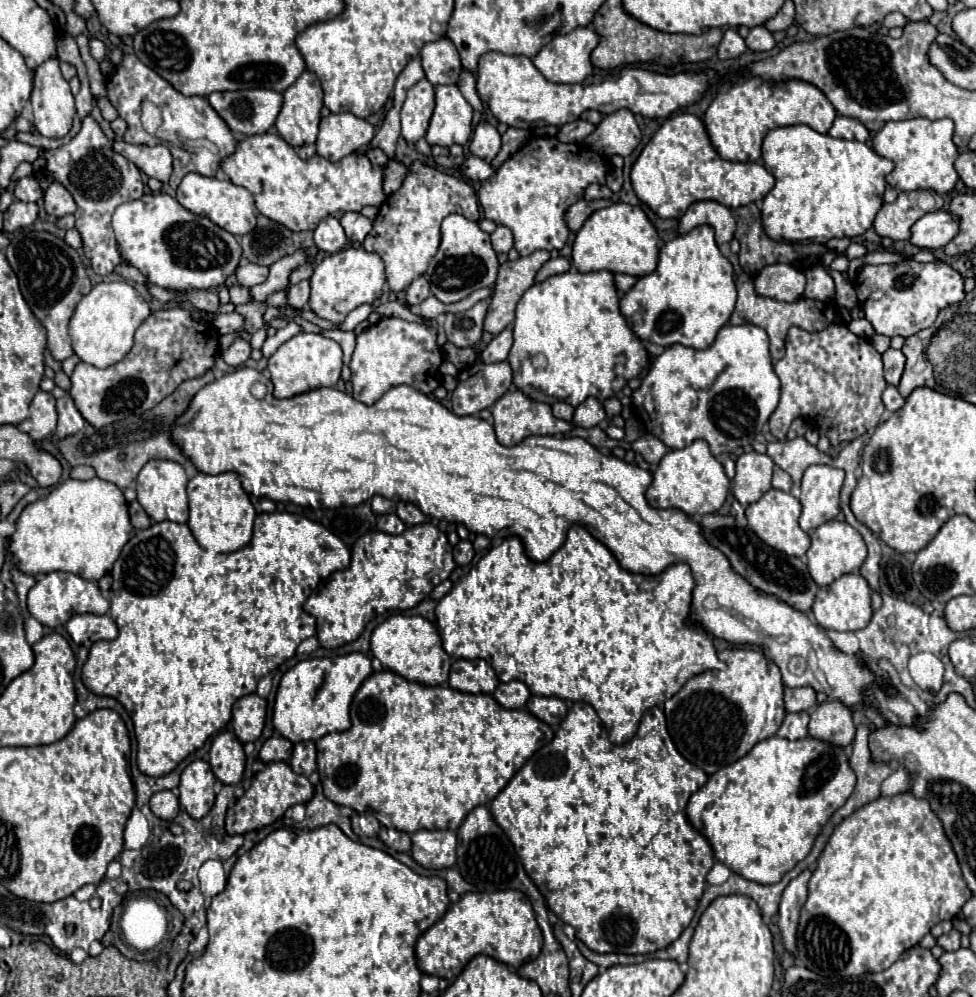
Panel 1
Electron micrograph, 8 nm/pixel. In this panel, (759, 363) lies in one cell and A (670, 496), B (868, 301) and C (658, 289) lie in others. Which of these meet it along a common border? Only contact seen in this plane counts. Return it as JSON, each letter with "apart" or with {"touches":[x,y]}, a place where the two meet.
{"A":{"touches":[693,441]},"B":"apart","C":{"touches":[698,349]}}

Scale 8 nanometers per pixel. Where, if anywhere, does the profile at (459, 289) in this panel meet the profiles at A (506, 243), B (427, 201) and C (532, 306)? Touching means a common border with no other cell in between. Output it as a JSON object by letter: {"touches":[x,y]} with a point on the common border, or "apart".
{"A":{"touches":[492,245]},"B":{"touches":[440,234]},"C":"apart"}

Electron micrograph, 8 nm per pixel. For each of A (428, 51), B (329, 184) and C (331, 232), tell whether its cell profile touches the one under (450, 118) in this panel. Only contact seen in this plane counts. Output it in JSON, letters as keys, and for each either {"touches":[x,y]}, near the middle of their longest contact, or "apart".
{"A":{"touches":[446,84]},"B":"apart","C":"apart"}

